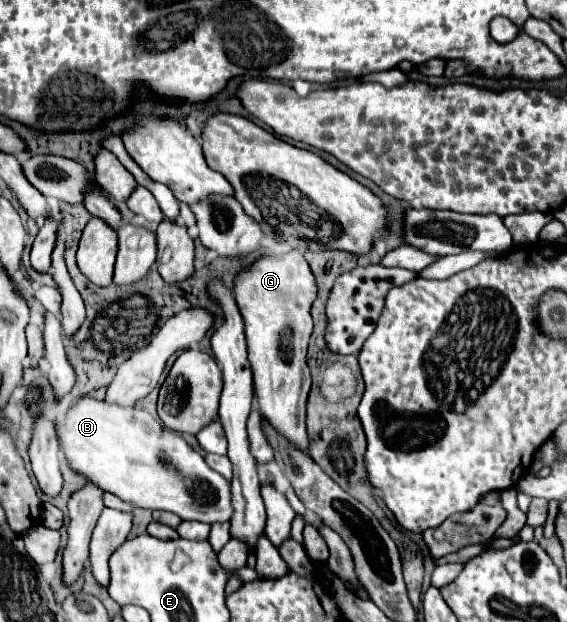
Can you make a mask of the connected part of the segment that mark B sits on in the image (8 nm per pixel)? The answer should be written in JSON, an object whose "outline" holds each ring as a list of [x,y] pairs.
{"outline":[[[83,397],[77,405],[73,405],[67,411],[63,431],[59,433],[59,437],[71,469],[85,475],[85,479],[91,479],[91,483],[103,487],[105,491],[115,493],[117,497],[133,503],[135,507],[173,511],[181,519],[203,523],[225,523],[233,517],[231,483],[223,475],[213,471],[205,463],[205,459],[181,437],[181,433],[163,427],[159,419],[155,419],[139,407],[123,409],[107,405],[105,401]]]}

